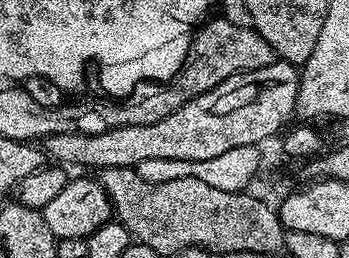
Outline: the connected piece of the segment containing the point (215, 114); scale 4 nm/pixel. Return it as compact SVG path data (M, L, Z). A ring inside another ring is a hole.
M277 61L266 65L266 69L238 73L222 81L222 85L214 85L214 89L194 97L194 101L186 101L182 109L174 109L170 117L162 117L162 121L154 121L154 125L124 125L118 129L110 129L106 133L78 133L77 131L58 133L51 135L46 141L46 151L51 158L52 155L56 158L53 160L57 164L67 165L69 168L96 167L97 172L111 167L136 168L142 161L210 161L210 157L219 157L229 149L238 149L242 145L255 147L263 144L263 139L268 139L271 135L279 136L289 122L287 119L296 115L299 88L300 71L293 64Z

